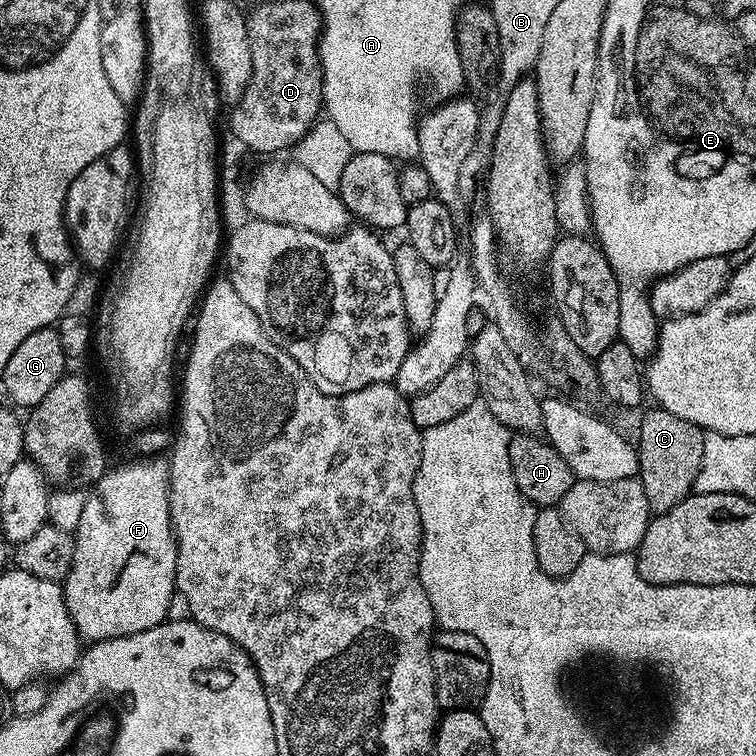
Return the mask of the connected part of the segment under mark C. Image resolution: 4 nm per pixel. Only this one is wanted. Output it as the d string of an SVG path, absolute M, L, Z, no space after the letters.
M659 406L652 409L640 420L640 444L638 440L638 455L640 471L638 478L642 482L642 490L646 490L646 502L649 513L659 514L674 510L695 489L695 480L698 478L699 468L703 466L703 442L705 433L698 426L686 422L686 418L678 418L670 414L670 410Z

